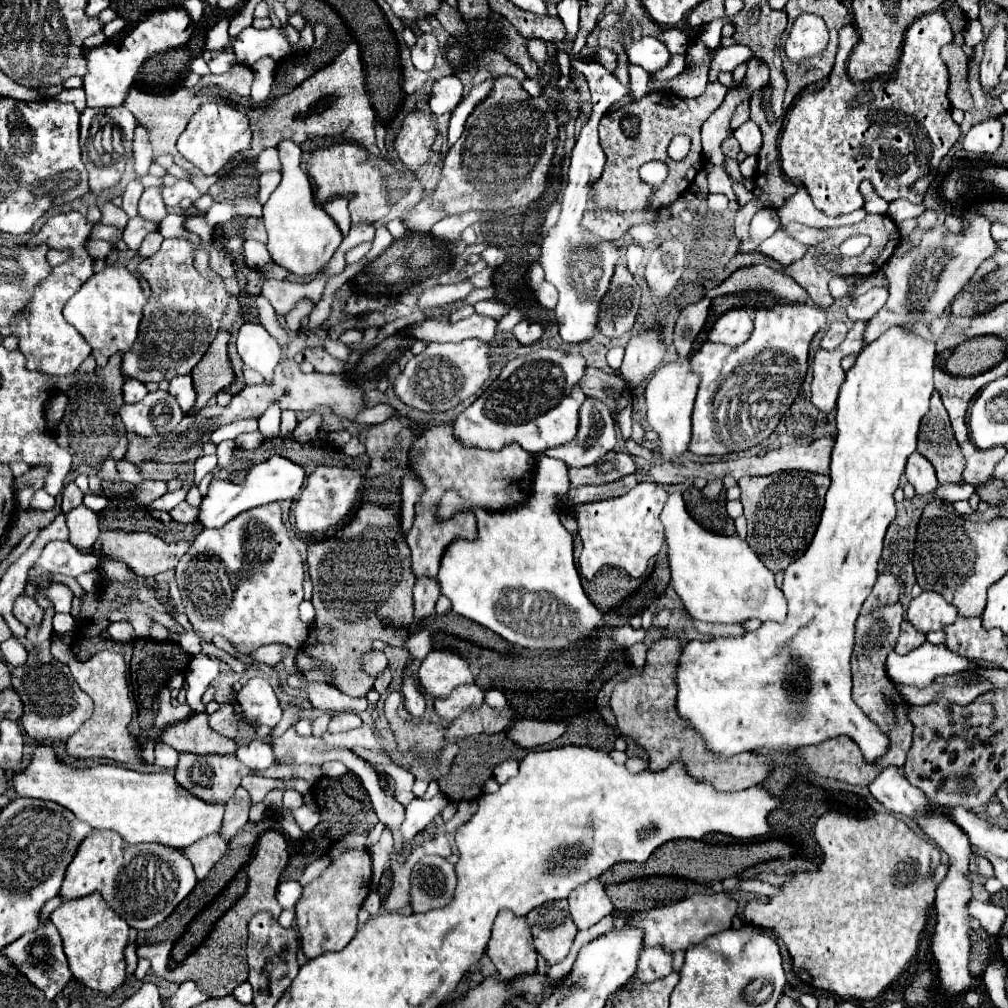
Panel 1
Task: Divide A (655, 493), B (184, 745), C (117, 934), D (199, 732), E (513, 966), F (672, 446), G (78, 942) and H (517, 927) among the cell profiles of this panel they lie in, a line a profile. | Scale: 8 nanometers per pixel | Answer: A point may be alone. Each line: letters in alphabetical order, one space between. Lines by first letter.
A
B D
C G
E H
F

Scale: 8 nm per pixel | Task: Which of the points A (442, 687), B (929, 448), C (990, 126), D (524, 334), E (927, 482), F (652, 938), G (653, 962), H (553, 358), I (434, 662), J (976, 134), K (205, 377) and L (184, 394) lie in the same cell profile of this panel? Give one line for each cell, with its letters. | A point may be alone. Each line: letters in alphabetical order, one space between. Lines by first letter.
A I
B
C J
D
E
F
G
H
K
L

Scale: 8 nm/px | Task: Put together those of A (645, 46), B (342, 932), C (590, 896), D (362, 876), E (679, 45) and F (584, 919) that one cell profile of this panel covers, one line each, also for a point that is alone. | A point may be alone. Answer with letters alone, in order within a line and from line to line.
A
B D
C F
E

